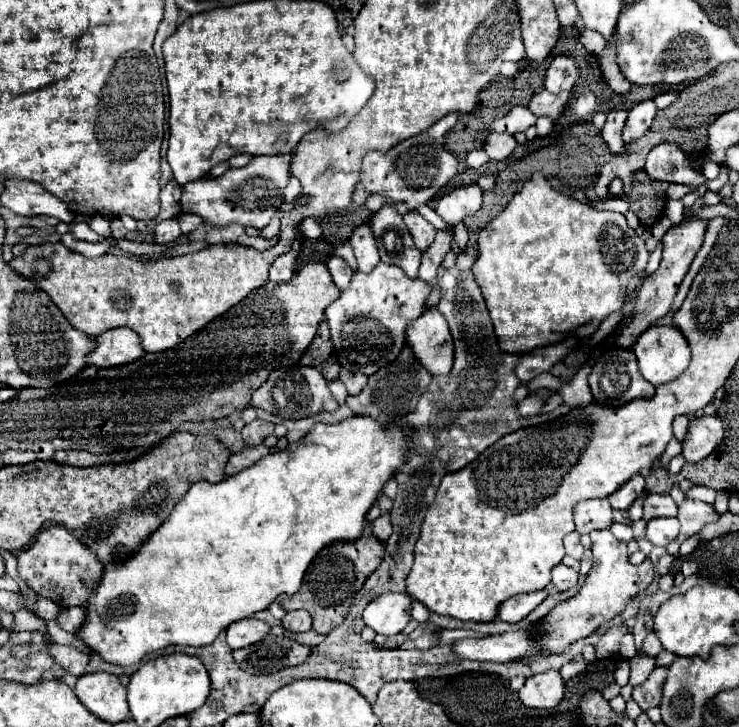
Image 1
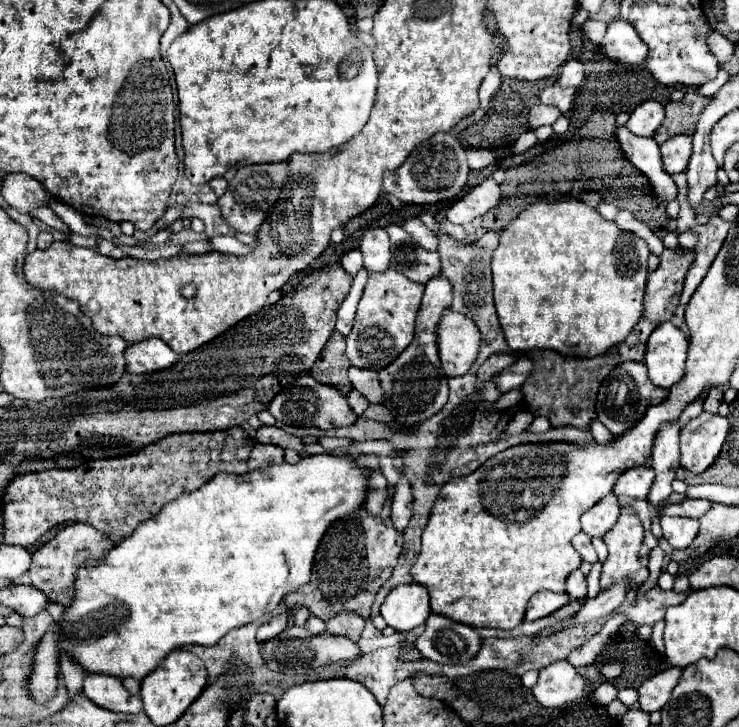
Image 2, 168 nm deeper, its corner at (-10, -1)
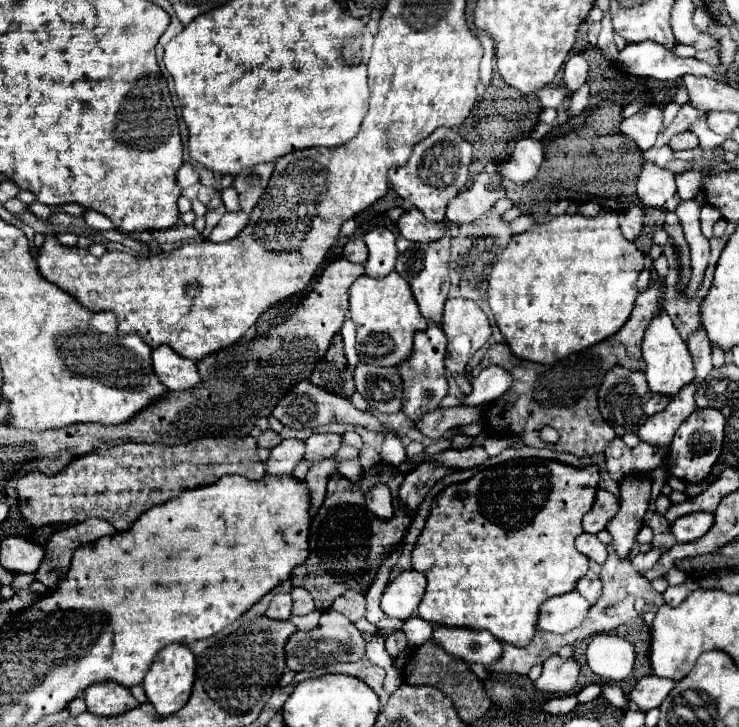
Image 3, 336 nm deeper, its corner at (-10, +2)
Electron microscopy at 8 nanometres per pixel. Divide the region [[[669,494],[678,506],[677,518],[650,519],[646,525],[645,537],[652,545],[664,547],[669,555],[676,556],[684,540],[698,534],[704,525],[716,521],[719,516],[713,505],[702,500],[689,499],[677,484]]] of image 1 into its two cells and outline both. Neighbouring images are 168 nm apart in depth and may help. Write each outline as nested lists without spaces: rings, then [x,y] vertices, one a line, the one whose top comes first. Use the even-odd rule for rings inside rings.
[[[677,484],[672,487],[669,494],[678,506],[677,519],[680,523],[680,531],[678,538],[671,541],[666,549],[669,555],[676,556],[680,544],[684,540],[696,535],[696,533],[698,534],[704,525],[716,521],[719,516],[713,505],[709,505],[702,500],[689,499],[680,491]]]
[[[652,518],[646,525],[645,537],[652,545],[666,548],[678,538],[679,531],[680,523],[677,518]]]

